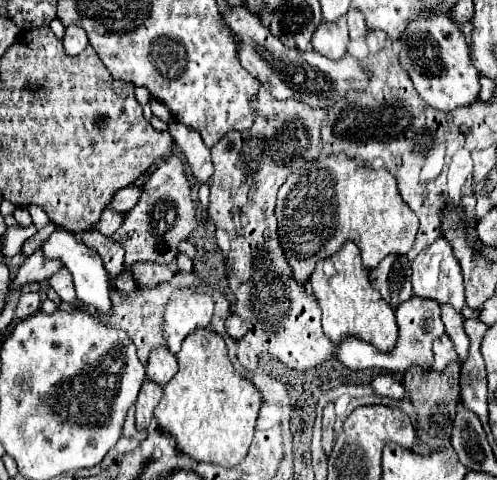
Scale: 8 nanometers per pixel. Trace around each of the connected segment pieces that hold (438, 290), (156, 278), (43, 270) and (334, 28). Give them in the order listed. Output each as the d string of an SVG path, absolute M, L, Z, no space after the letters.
M438 238L438 242L430 244L422 254L418 254L412 260L412 290L420 298L430 298L440 304L450 304L456 310L462 310L466 304L464 298L464 284L462 284L462 272L458 266L458 260L452 252L452 246L444 242L444 238Z
M134 262L130 268L134 274L134 280L140 286L156 286L162 282L168 282L172 278L172 268L166 264L154 264L154 262Z
M36 250L32 256L28 256L28 258L24 260L24 264L20 266L16 278L12 278L12 282L10 282L10 286L8 286L6 302L10 300L10 294L16 292L16 290L22 290L24 284L48 280L58 268L62 268L62 264L60 264L58 260L46 260L46 258L42 256L42 252Z
M338 18L338 22L320 22L318 30L312 38L312 48L326 58L342 58L348 46L348 26L346 18Z

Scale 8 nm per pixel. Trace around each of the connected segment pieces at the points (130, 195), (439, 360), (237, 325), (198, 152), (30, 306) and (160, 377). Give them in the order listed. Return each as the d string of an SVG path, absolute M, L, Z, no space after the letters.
M138 186L122 188L122 190L112 198L112 202L110 202L108 208L116 210L116 212L130 212L130 210L136 206L136 202L138 202L140 192L142 192L142 190L140 190Z
M442 334L434 340L434 360L432 370L444 370L452 360L458 360L458 354L454 352L454 346L450 342L448 334Z
M232 314L228 320L226 320L226 328L228 328L228 334L236 340L240 340L246 332L248 332L248 322L244 318L238 318L236 314Z
M170 120L168 126L170 126L168 132L170 132L174 144L184 152L184 156L188 160L192 176L200 184L208 182L214 172L214 166L210 160L210 148L204 146L204 142L196 130L188 130L184 124L174 122L174 120Z
M34 292L34 294L22 294L20 302L16 306L16 320L28 318L30 314L36 314L38 310L40 310L40 296L38 296L38 292Z
M158 348L150 354L150 360L148 360L148 366L146 366L146 376L164 386L166 382L170 382L170 378L176 374L178 370L178 364L176 364L176 356L170 354L166 348Z

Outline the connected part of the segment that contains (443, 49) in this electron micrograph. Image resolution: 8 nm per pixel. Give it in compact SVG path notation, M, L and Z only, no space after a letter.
M438 14L414 20L402 34L402 42L406 44L406 50L400 52L402 66L410 74L418 94L430 106L450 112L458 106L468 106L478 100L480 74L478 70L474 70L474 64L470 62L470 42L460 30L460 26L454 26L450 18Z

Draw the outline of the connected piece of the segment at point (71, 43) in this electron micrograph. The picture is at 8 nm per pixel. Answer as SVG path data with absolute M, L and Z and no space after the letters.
M68 26L68 28L64 30L62 44L64 44L66 54L76 56L76 54L80 54L80 52L88 46L88 36L86 36L86 32L84 32L82 28L78 28L78 26Z

